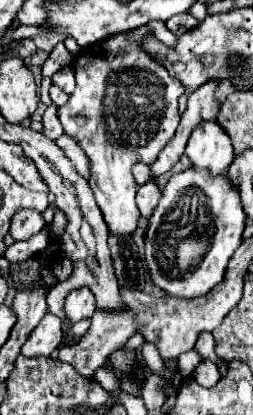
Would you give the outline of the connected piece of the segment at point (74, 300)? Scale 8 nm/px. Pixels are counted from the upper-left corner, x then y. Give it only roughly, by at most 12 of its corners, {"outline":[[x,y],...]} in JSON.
{"outline":[[88,288],[66,296],[70,322],[92,318],[98,308]]}

